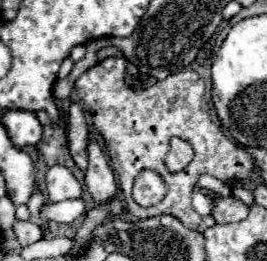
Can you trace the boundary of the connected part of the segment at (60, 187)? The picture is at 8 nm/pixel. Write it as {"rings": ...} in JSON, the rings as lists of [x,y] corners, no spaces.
{"rings":[[[52,166],[46,174],[46,196],[48,202],[74,200],[82,196],[82,186],[74,178],[74,174],[64,166]]]}

